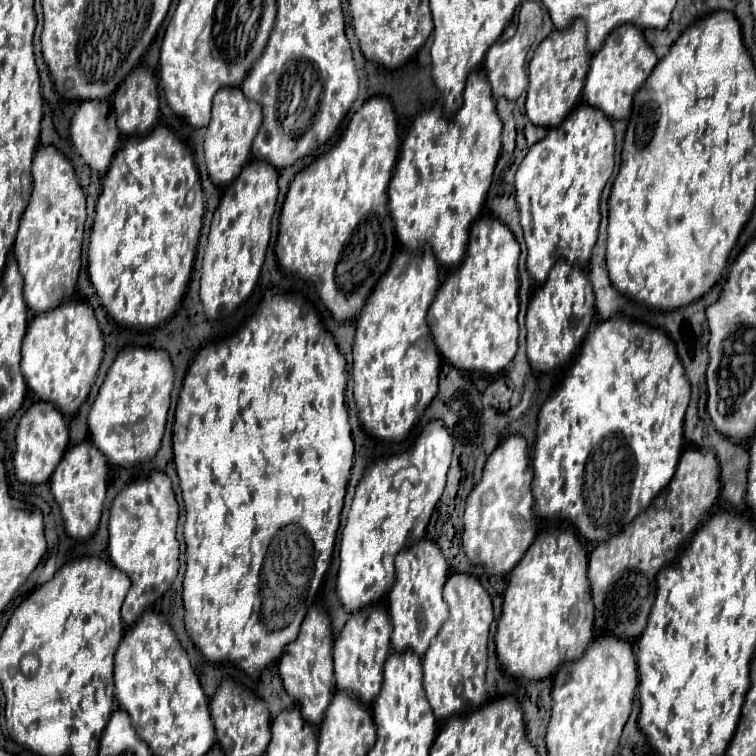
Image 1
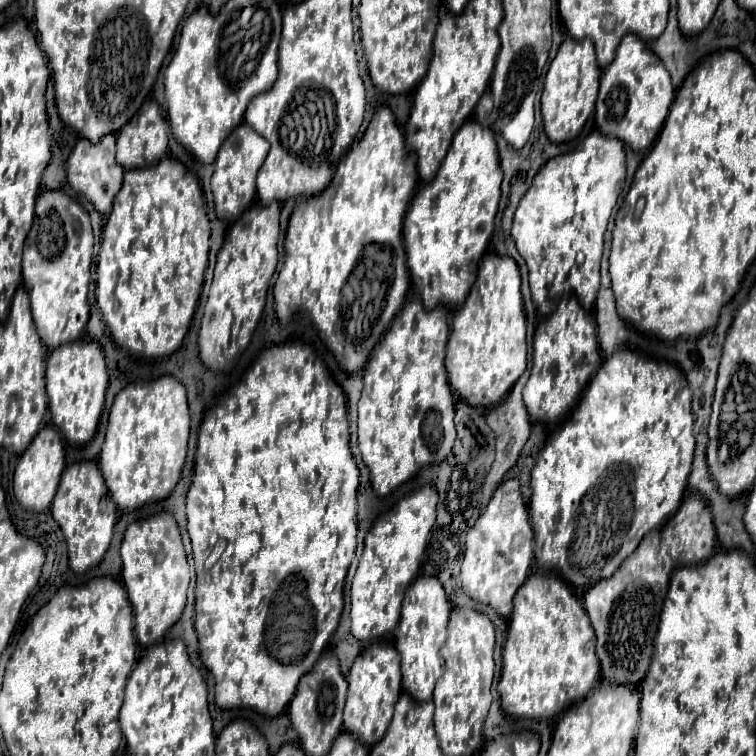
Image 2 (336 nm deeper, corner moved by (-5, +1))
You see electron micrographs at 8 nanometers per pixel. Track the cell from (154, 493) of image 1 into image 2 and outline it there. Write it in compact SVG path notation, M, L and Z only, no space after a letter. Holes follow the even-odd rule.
M163 510L129 524L121 542L121 560L123 582L135 612L135 636L141 646L151 646L179 620L187 598L189 562L173 514Z

